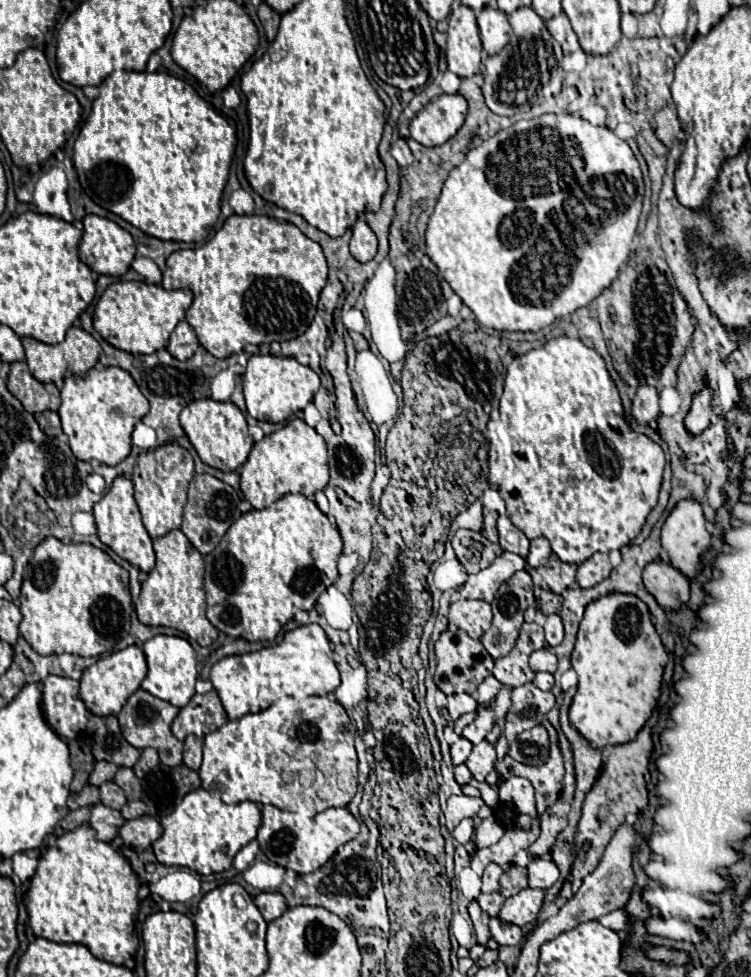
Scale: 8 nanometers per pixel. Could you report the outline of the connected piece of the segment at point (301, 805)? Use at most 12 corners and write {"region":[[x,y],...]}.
{"region":[[333,696],[285,698],[203,740],[229,806],[315,816],[357,792]]}

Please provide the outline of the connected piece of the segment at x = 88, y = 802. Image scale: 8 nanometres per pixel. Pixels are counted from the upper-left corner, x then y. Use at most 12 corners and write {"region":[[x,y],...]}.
{"region":[[87,784],[71,794],[71,810],[99,804],[99,788]]}

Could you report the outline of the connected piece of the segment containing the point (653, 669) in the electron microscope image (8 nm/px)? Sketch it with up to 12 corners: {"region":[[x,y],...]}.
{"region":[[647,606],[585,608],[569,720],[593,746],[635,740],[667,652]]}

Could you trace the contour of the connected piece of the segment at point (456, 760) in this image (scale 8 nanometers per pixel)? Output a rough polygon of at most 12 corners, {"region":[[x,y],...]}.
{"region":[[459,738],[451,746],[451,760],[455,766],[465,764],[471,754],[469,740]]}

